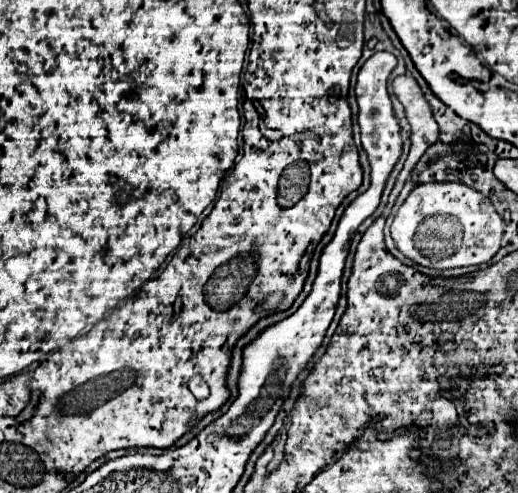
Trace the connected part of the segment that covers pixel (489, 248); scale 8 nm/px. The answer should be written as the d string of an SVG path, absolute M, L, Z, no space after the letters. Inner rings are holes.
M464 183L416 185L392 223L396 247L414 263L432 269L454 269L488 263L500 249L502 219L490 199Z

